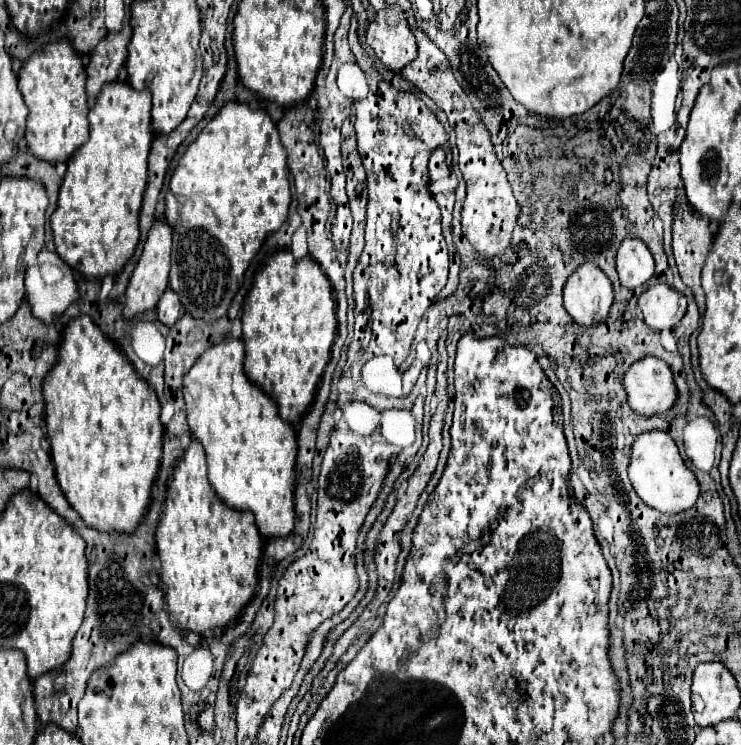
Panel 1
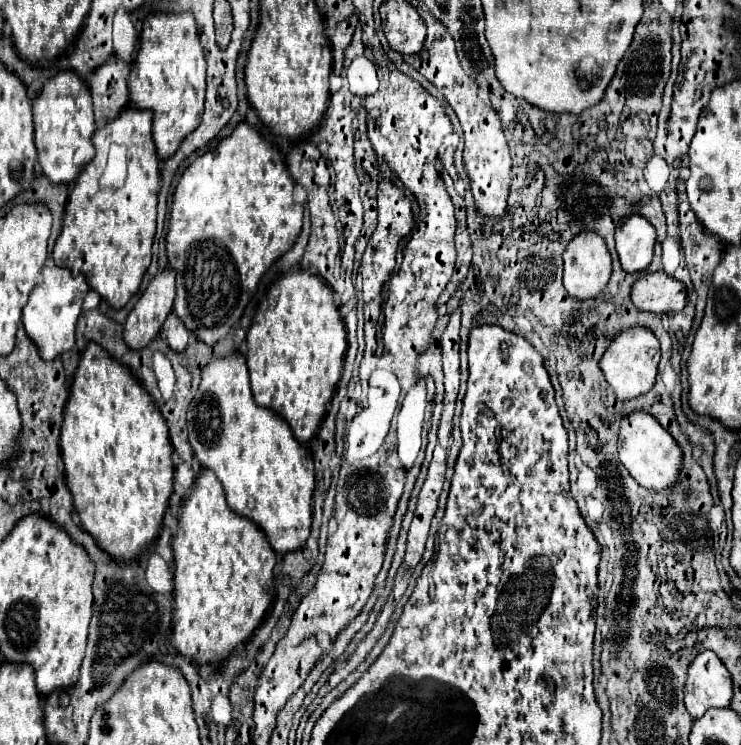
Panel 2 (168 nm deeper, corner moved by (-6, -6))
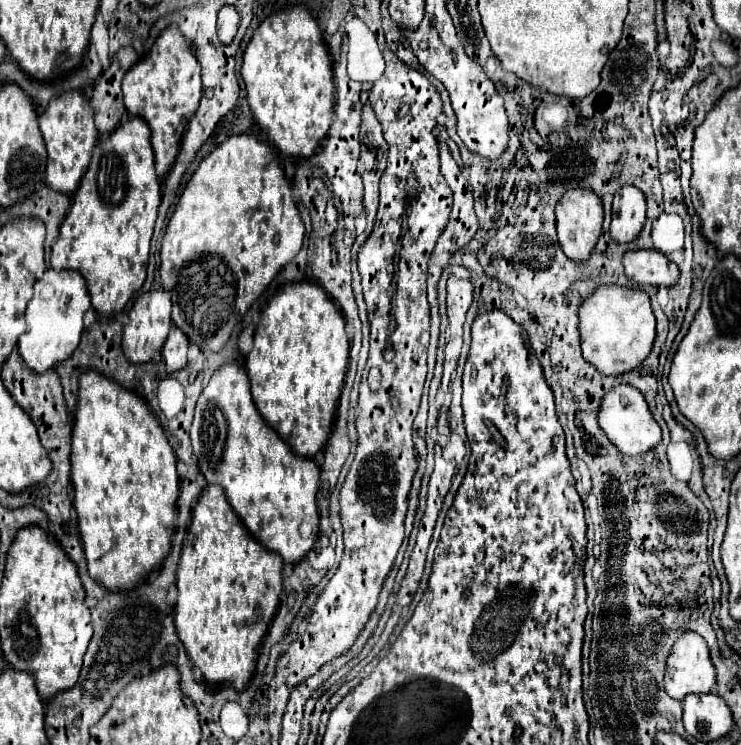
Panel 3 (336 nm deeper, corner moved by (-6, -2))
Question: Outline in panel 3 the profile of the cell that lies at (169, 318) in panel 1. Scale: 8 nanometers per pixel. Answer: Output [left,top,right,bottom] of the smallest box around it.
[162,326,188,372]

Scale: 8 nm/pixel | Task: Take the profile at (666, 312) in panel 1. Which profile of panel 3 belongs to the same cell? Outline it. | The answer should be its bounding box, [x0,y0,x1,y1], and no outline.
[624,248,680,286]

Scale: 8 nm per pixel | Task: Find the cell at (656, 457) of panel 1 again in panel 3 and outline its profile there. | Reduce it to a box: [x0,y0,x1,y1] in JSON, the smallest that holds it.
[598,384,662,456]

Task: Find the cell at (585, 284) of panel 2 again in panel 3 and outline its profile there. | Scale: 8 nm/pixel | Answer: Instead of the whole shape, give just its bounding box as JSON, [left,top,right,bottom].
[556,188,602,262]

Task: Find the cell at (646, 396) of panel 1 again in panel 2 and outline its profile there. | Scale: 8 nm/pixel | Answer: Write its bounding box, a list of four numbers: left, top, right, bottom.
[600,328,660,400]

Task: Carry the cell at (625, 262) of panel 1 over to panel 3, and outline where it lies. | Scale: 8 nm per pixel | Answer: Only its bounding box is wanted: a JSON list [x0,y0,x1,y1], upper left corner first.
[610,186,646,242]

